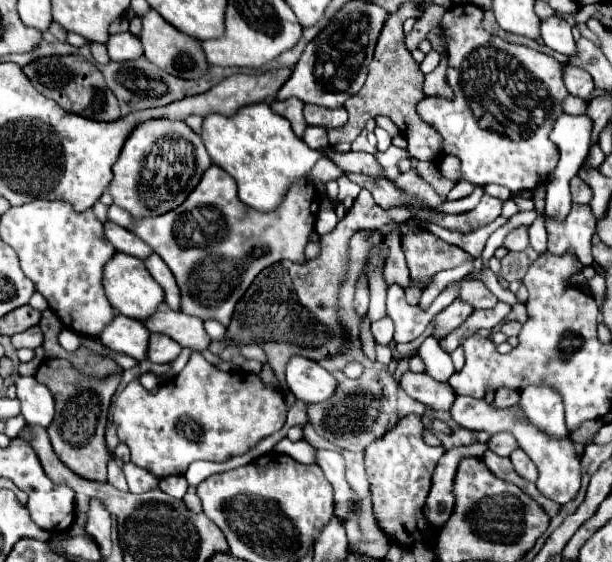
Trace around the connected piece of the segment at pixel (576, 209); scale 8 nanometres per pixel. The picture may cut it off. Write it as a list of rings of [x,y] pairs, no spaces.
[[[573,204],[565,220],[555,220],[545,214],[545,226],[549,234],[549,252],[563,254],[573,250],[577,258],[585,264],[593,264],[591,256],[591,238],[595,234],[595,216],[589,204]]]

